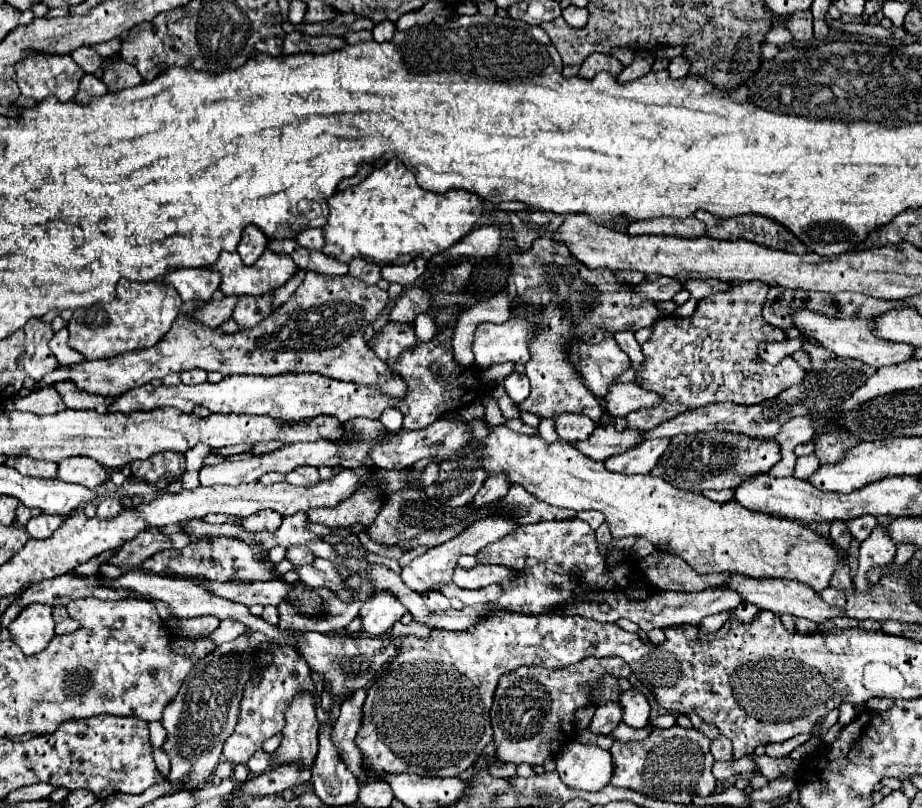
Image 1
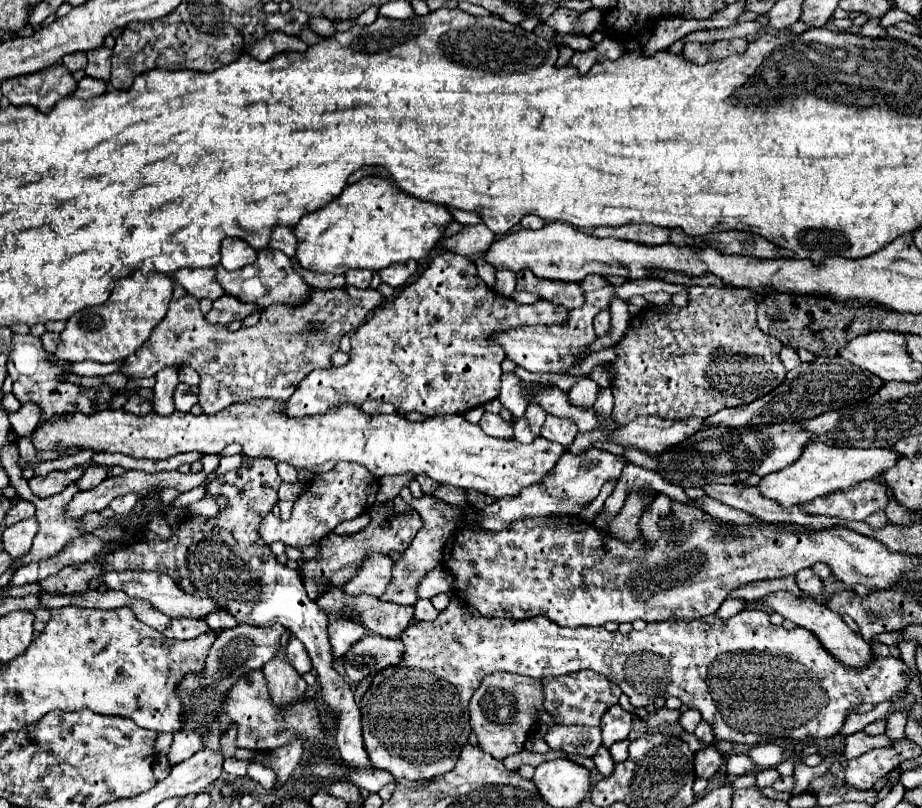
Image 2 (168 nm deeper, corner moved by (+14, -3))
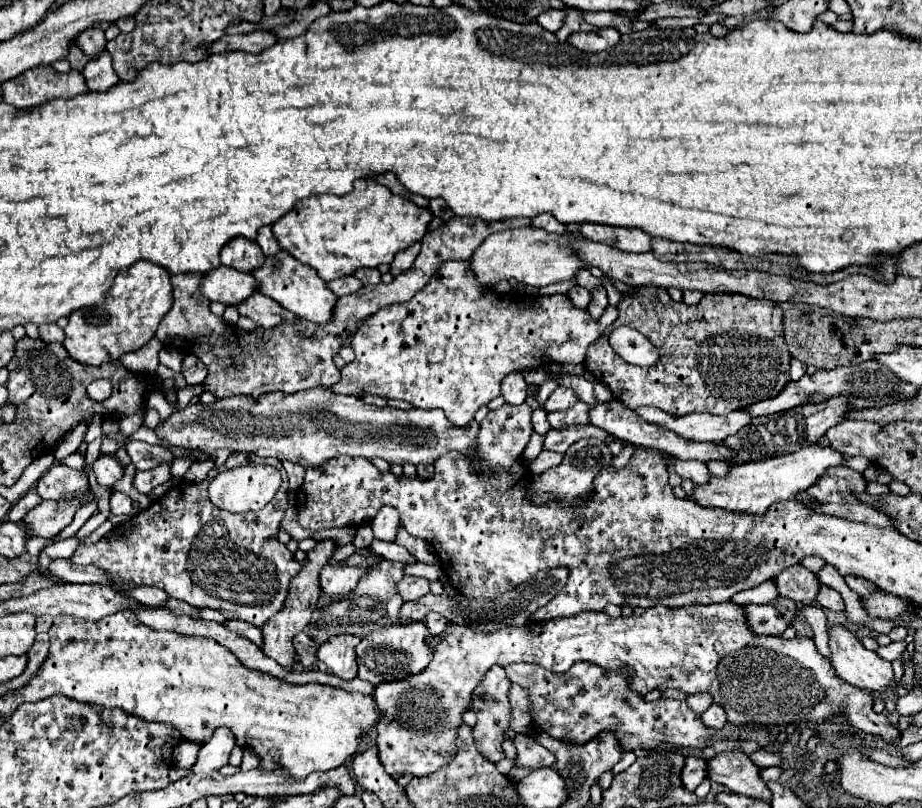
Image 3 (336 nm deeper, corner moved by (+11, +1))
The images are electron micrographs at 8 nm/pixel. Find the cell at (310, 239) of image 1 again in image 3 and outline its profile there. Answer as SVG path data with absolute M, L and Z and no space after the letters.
M263 226L263 228L259 228L257 244L261 246L261 250L263 250L265 256L271 256L271 254L275 254L275 252L281 250L281 248L279 248L279 242L275 240L275 236L273 236L273 232L271 232L271 226Z

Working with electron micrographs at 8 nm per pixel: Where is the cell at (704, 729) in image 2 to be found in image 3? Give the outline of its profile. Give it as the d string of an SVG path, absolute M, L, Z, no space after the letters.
M711 704L703 714L701 714L701 720L707 728L723 728L727 724L727 718L725 718L725 710L719 706L719 704Z

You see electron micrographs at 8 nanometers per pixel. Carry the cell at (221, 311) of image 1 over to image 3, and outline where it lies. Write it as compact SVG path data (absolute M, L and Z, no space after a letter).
M255 292L251 300L243 300L243 304L239 304L237 310L241 316L249 316L251 320L255 320L255 324L261 328L273 328L283 320L295 320L293 312L287 312L275 300L259 292Z

